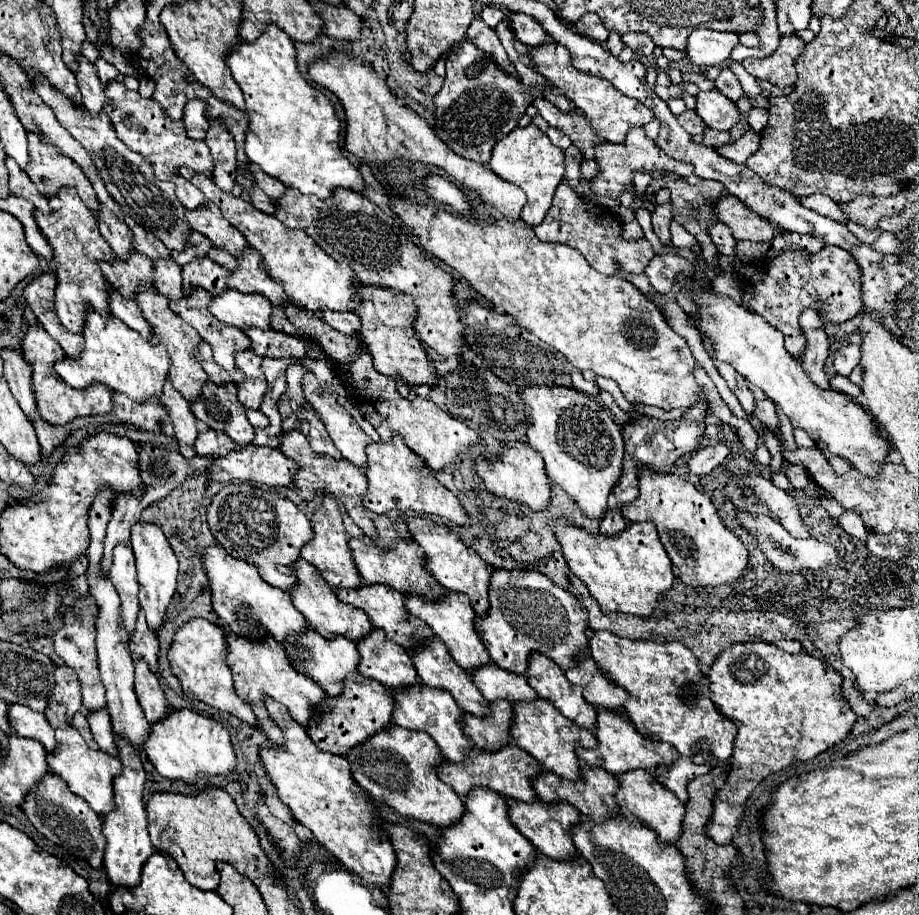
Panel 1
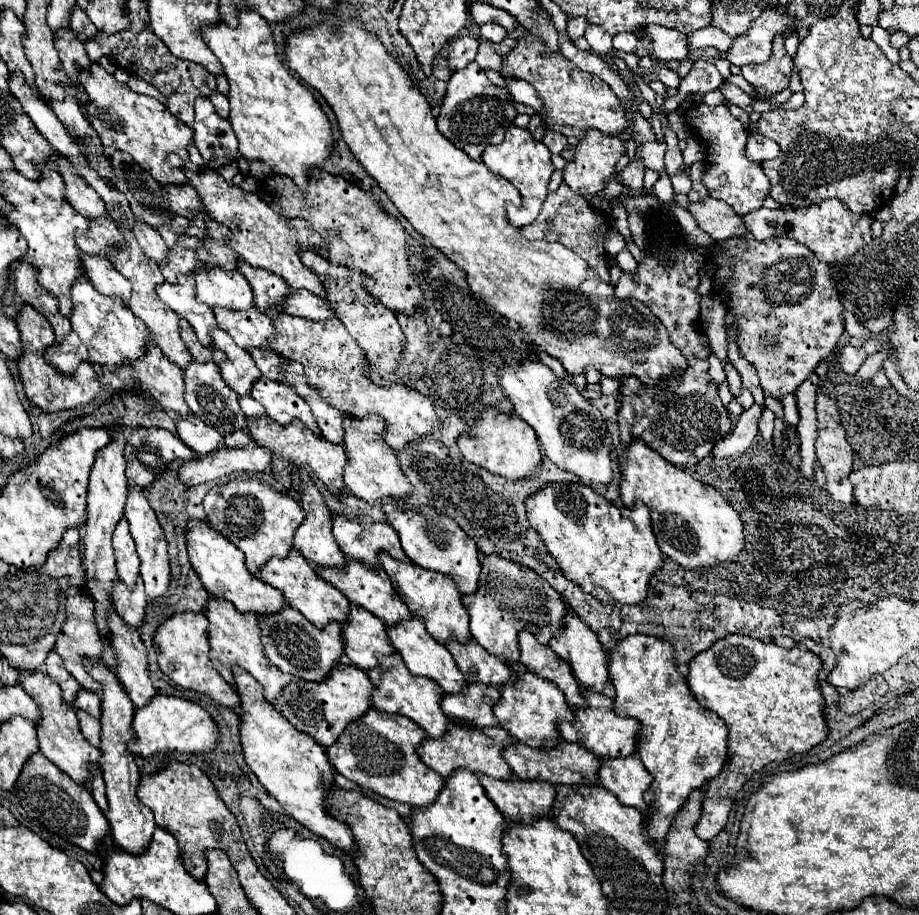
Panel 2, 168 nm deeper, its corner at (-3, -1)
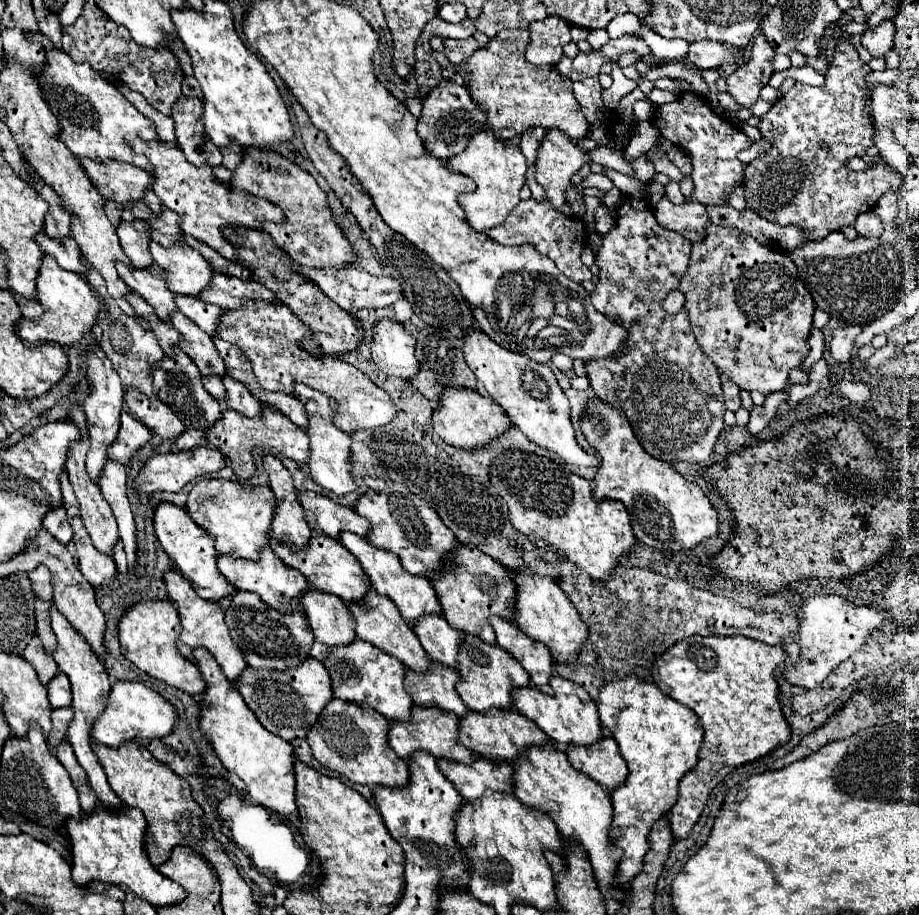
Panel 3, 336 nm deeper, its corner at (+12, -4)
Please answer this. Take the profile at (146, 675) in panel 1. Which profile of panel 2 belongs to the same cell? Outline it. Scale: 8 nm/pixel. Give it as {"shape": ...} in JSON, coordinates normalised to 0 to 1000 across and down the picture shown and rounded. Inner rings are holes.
{"shape":[[[128,670],[120,672],[120,696],[128,718],[128,740],[135,746],[135,753],[148,773],[161,770],[170,760],[161,736],[159,707],[152,698],[152,692],[135,683]]]}

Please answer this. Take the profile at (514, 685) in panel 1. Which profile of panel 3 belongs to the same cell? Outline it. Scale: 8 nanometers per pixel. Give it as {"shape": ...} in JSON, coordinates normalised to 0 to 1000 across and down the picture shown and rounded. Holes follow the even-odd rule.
{"shape":[[[480,671],[458,673],[449,682],[449,691],[469,721],[497,730],[495,715],[499,713],[504,691],[497,691],[497,686],[489,684]]]}

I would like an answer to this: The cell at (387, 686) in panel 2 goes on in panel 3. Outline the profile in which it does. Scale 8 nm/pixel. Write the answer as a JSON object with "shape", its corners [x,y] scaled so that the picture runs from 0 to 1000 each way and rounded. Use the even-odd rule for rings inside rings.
{"shape":[[[386,697],[384,704],[378,704],[375,708],[358,708],[351,726],[360,739],[362,763],[386,769],[402,769],[406,776],[423,787],[445,787],[449,765],[439,748],[441,728],[432,719],[419,715],[417,710],[397,699]]]}

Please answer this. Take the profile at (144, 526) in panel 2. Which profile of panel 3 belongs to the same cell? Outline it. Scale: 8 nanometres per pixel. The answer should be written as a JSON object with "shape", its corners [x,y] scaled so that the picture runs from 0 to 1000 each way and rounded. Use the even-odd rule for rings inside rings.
{"shape":[[[116,503],[114,511],[110,514],[108,533],[112,544],[123,557],[123,564],[129,575],[129,588],[136,595],[140,621],[145,621],[149,612],[149,595],[147,595],[147,568],[138,544],[138,511],[134,507],[127,507],[125,503]]]}

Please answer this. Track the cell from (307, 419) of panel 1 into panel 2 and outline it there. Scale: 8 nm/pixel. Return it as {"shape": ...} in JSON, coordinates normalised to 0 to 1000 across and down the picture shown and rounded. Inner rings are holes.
{"shape":[[[283,412],[274,423],[274,434],[289,447],[289,451],[300,462],[311,464],[318,458],[326,458],[339,473],[348,475],[348,469],[339,449],[335,447],[335,440],[331,440],[331,436],[316,421]]]}

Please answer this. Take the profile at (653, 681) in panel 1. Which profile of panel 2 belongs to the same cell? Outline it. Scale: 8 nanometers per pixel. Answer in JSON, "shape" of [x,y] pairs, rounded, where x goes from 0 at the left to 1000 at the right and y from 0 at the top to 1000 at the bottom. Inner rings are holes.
{"shape":[[[686,694],[668,703],[662,725],[662,736],[670,753],[668,777],[679,784],[692,784],[701,792],[694,821],[701,838],[712,849],[703,875],[714,889],[701,895],[705,899],[703,915],[712,921],[723,919],[736,889],[744,882],[749,867],[779,849],[792,830],[790,790],[757,766],[746,740],[738,736],[733,716],[736,709],[718,696]]]}

